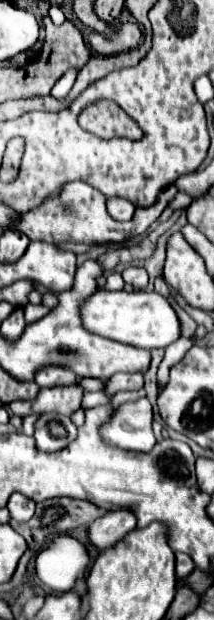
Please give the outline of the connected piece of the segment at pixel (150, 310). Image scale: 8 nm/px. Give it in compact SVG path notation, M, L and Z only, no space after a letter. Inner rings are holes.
M95 291L81 305L81 317L83 325L91 333L141 349L165 349L181 337L177 313L173 311L171 303L155 291Z

